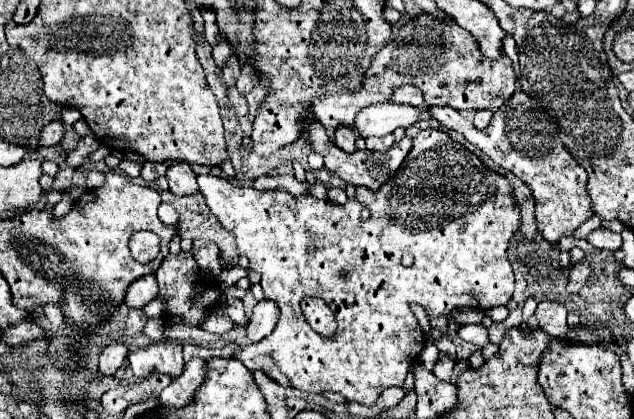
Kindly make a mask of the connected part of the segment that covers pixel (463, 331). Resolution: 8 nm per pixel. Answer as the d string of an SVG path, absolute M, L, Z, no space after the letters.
M468 324L468 326L460 326L456 332L462 340L476 344L478 348L484 348L488 344L488 332L482 324Z

